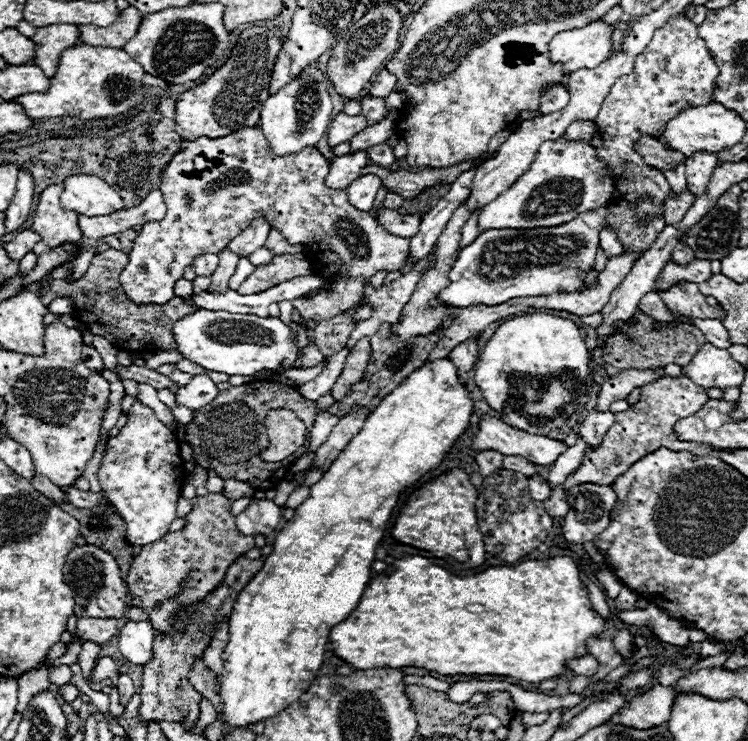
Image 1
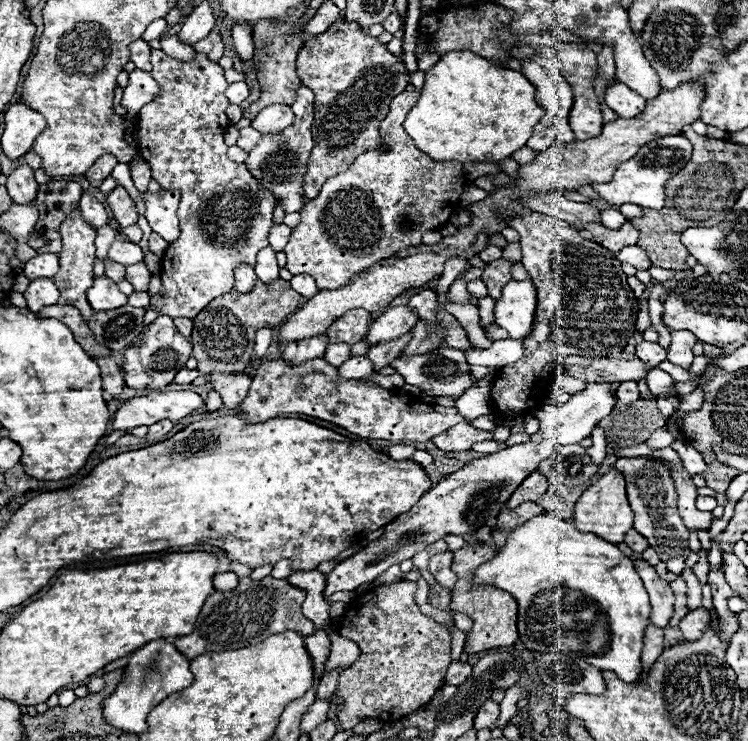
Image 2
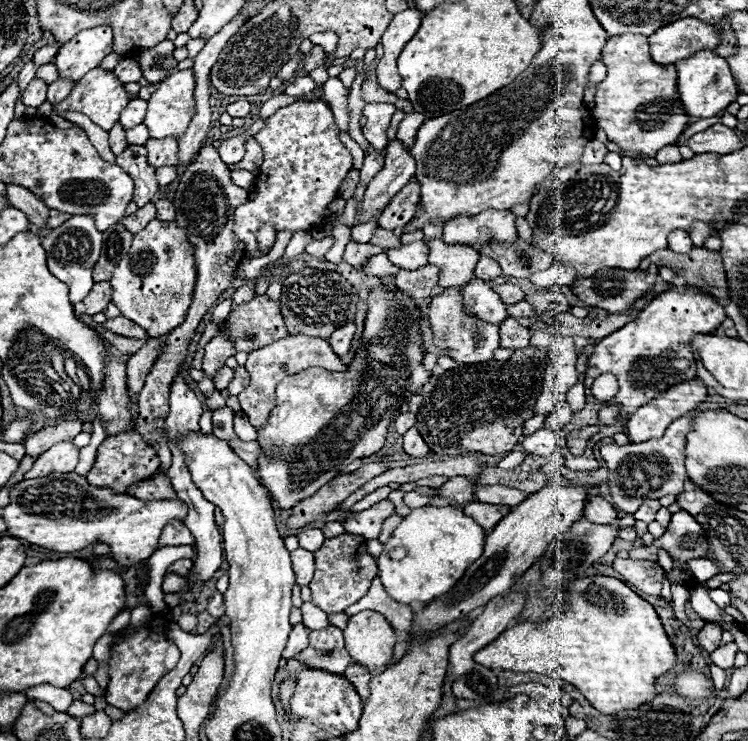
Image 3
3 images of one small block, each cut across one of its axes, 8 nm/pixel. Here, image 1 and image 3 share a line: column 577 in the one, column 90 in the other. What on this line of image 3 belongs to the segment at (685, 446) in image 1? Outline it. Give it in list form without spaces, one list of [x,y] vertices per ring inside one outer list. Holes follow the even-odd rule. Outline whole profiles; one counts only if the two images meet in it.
[[[132,428],[128,432],[124,432],[122,436],[114,436],[114,438],[106,438],[100,448],[98,448],[98,456],[96,456],[96,464],[94,468],[86,474],[86,480],[96,486],[96,488],[110,488],[116,494],[126,494],[128,484],[136,484],[140,480],[144,480],[146,476],[156,474],[160,466],[160,460],[156,456],[156,450],[146,446],[146,442],[140,438],[140,434]]]

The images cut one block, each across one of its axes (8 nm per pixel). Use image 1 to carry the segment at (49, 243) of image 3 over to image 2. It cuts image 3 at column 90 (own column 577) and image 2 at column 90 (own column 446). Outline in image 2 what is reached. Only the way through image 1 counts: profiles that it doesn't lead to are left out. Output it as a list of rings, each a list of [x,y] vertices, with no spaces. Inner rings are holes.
[[[94,276],[94,284],[88,288],[88,302],[96,312],[102,310],[114,310],[126,304],[128,296],[122,294],[114,280],[108,280],[108,276]]]

